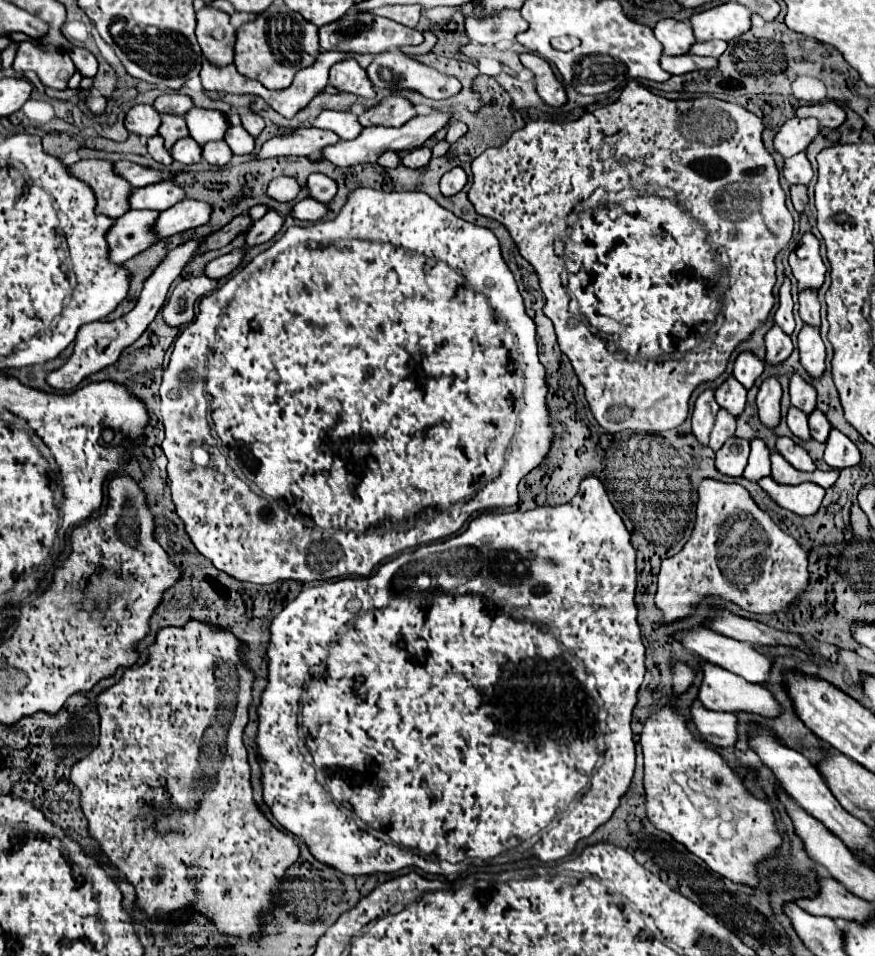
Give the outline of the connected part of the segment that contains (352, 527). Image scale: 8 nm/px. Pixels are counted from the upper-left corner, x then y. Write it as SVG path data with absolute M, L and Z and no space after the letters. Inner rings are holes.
M357 188L353 194L349 194L347 204L335 220L291 226L283 238L247 262L245 268L231 276L221 288L213 290L209 296L203 296L199 304L199 316L177 336L169 366L165 368L161 382L161 416L167 432L163 440L163 452L169 460L167 472L171 480L173 504L179 518L185 522L185 532L195 548L205 558L209 558L215 568L237 580L271 584L289 578L313 582L343 574L369 576L371 570L385 558L455 534L475 512L511 508L517 504L519 480L539 466L541 458L551 446L553 430L549 424L545 394L547 384L545 370L538 358L536 325L525 312L523 296L519 294L517 282L501 256L499 240L495 234L489 228L475 226L445 210L425 192L381 192L371 188ZM205 354L209 354L207 386ZM209 404L215 430L221 440L221 452L225 454L229 466L235 470L221 466L225 468L223 484L213 478L211 470L193 464L191 450L197 444L191 444L189 434L171 434L177 430L209 430ZM243 480L257 484L265 496L255 494ZM269 496L277 498L281 504L285 502L293 514L283 510L283 506L277 506L277 502L269 502Z

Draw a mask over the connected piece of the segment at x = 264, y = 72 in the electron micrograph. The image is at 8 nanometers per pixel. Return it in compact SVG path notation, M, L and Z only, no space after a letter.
M273 4L269 10L261 12L255 20L243 24L237 30L235 42L235 66L237 70L251 80L259 80L269 90L287 88L297 70L311 66L319 54L317 26L301 18L301 14L291 12L285 4Z

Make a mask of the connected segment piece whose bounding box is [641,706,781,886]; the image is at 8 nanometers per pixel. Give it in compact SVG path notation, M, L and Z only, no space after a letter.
M669 706L649 716L641 732L645 754L647 818L705 864L739 884L755 886L755 864L781 844L773 810L747 794L737 774L707 744L693 738L685 720Z

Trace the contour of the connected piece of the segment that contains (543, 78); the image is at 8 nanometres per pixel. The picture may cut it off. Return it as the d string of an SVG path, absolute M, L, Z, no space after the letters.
M521 54L519 56L521 64L525 68L529 68L533 74L535 74L535 86L537 86L537 94L539 98L547 104L547 106L563 106L567 102L567 96L565 96L565 88L563 84L555 78L551 66L547 64L547 60L543 60L541 56L537 54Z

